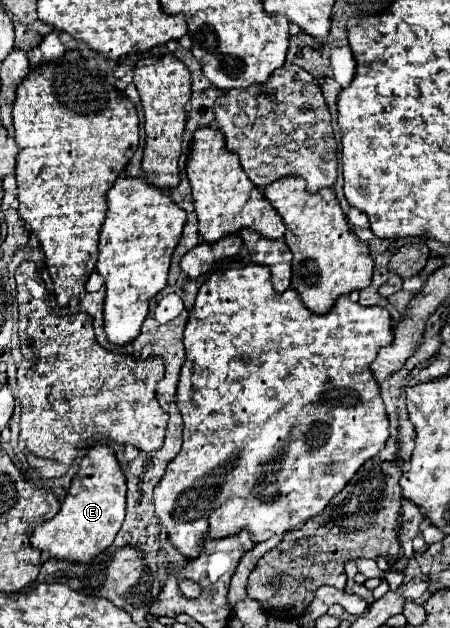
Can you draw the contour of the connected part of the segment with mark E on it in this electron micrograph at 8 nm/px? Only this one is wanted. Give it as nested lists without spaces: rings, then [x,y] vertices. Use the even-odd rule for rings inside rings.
[[[105,444],[93,446],[81,460],[75,478],[61,504],[61,512],[35,528],[31,546],[45,556],[65,562],[89,562],[107,550],[125,518],[125,476],[117,464],[115,450]]]

